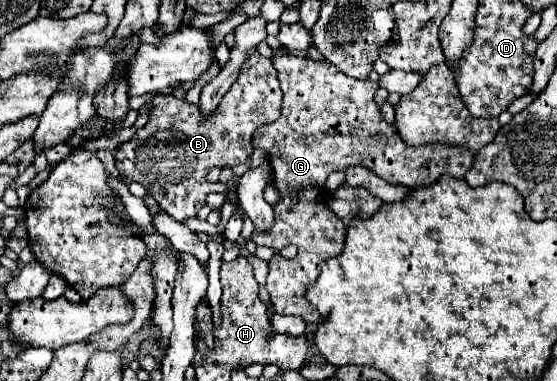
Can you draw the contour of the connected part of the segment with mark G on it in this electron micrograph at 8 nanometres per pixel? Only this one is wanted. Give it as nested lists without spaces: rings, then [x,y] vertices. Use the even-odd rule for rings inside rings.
[[[275,54],[271,62],[283,90],[283,108],[279,120],[261,126],[253,134],[253,148],[267,152],[279,200],[273,208],[275,222],[269,232],[253,228],[251,240],[257,246],[297,246],[293,260],[275,256],[269,262],[267,292],[277,314],[301,316],[307,322],[321,324],[321,314],[305,300],[305,288],[317,280],[323,262],[341,254],[347,234],[345,224],[327,208],[327,202],[321,202],[327,176],[347,166],[363,166],[393,184],[423,188],[437,182],[443,174],[463,178],[473,164],[473,154],[461,146],[443,144],[409,148],[399,132],[383,120],[374,100],[379,84],[369,78],[349,78],[333,64],[315,62],[305,56]]]

